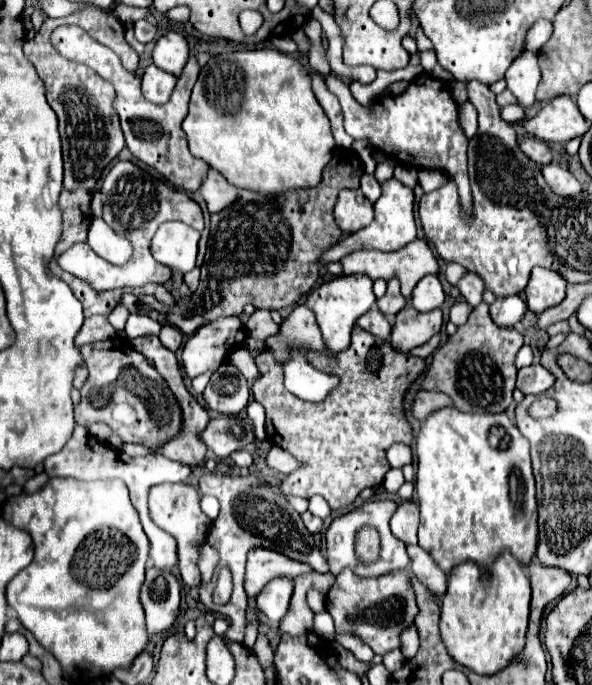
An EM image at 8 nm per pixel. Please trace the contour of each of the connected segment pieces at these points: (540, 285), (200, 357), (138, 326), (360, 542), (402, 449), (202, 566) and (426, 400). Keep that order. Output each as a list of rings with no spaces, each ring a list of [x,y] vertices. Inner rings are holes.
[[[533,268],[529,284],[525,288],[527,306],[535,314],[541,314],[543,310],[557,306],[565,298],[565,288],[567,282],[557,272],[551,272],[547,268]]]
[[[219,318],[201,326],[183,348],[185,372],[195,378],[211,368],[217,368],[227,352],[237,350],[245,338],[245,330],[239,318]]]
[[[131,314],[125,325],[126,336],[129,340],[146,335],[159,335],[161,324],[144,314]]]
[[[361,530],[359,538],[357,538],[357,556],[361,558],[361,562],[369,564],[379,558],[379,538],[375,534],[375,530]]]
[[[393,444],[387,450],[387,460],[389,460],[391,468],[403,468],[405,464],[411,464],[411,460],[413,460],[411,448],[405,444]]]
[[[207,542],[199,544],[199,570],[201,570],[203,582],[211,580],[217,562],[219,562],[219,554],[217,554],[217,552],[207,544]]]
[[[419,390],[417,396],[413,398],[413,404],[411,404],[411,414],[417,418],[417,420],[423,420],[429,412],[435,412],[443,406],[449,406],[453,404],[451,398],[443,392],[425,392],[425,390]]]

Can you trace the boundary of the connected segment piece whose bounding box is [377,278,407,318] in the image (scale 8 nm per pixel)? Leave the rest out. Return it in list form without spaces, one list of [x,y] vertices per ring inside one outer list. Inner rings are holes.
[[[395,278],[389,280],[389,282],[387,282],[387,292],[385,292],[385,296],[377,300],[379,310],[381,310],[387,318],[393,318],[405,304],[407,304],[407,302],[405,302],[405,298],[403,298],[401,292],[399,292],[399,280],[395,280]]]

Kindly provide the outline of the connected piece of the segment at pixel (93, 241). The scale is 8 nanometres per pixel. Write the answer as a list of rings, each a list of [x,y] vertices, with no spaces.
[[[95,218],[89,228],[89,246],[115,266],[127,264],[133,256],[131,242],[125,236],[115,234],[101,218]]]

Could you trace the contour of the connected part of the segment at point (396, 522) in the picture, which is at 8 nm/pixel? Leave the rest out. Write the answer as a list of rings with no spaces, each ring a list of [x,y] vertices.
[[[411,500],[401,502],[391,518],[391,532],[405,544],[417,544],[417,526],[419,526],[417,504]]]

